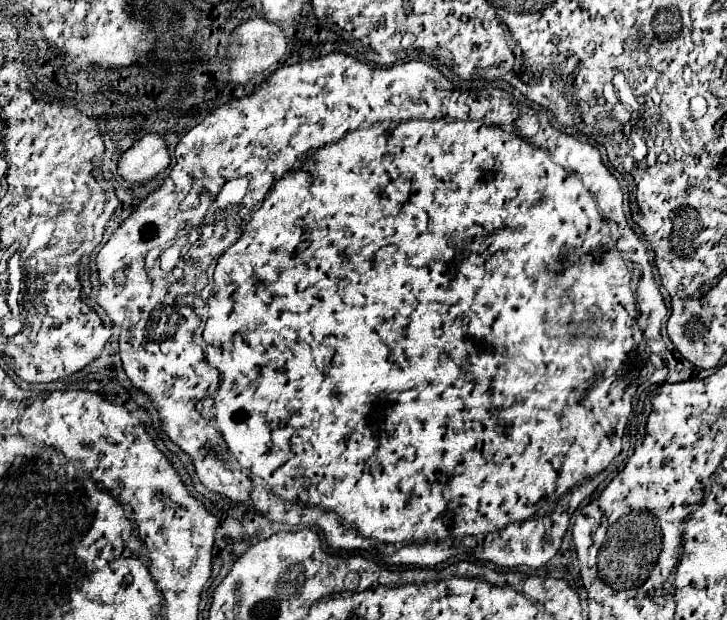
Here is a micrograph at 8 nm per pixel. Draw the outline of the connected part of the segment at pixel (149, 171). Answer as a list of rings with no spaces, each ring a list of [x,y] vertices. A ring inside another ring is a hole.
[[[150,133],[120,157],[118,175],[132,185],[142,185],[152,181],[168,165],[170,155],[164,139],[158,133]]]

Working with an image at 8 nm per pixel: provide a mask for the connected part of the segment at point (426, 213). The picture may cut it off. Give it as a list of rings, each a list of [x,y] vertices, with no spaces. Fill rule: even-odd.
[[[330,53],[330,55],[326,55],[326,57],[320,57],[320,59],[312,59],[312,61],[302,61],[302,63],[296,63],[296,65],[290,65],[290,67],[282,67],[282,69],[278,69],[278,71],[276,71],[276,73],[274,73],[274,75],[272,75],[272,77],[270,77],[270,79],[268,79],[268,81],[264,81],[264,83],[262,83],[262,85],[260,85],[260,87],[258,87],[258,89],[256,89],[256,91],[254,91],[254,93],[252,93],[252,95],[250,95],[250,97],[244,97],[244,99],[238,99],[238,101],[232,101],[232,103],[226,103],[226,105],[222,105],[222,107],[218,107],[218,109],[216,109],[216,111],[214,111],[214,113],[210,113],[210,115],[208,115],[208,117],[206,117],[206,119],[204,119],[204,121],[202,121],[202,123],[200,123],[200,125],[196,125],[196,127],[194,127],[194,129],[190,129],[190,131],[188,131],[188,133],[186,133],[186,135],[184,135],[184,137],[182,137],[182,139],[180,139],[180,143],[178,143],[178,145],[176,145],[176,153],[174,153],[174,155],[176,155],[176,165],[174,165],[174,169],[172,169],[172,171],[170,171],[170,175],[168,175],[168,179],[166,179],[166,181],[164,181],[164,185],[162,185],[162,187],[160,187],[160,189],[158,189],[158,191],[154,191],[154,193],[152,193],[152,195],[148,195],[148,197],[146,197],[146,199],[144,199],[144,201],[142,201],[142,203],[140,203],[140,205],[138,205],[138,207],[136,207],[136,209],[134,209],[134,213],[132,213],[132,215],[130,215],[130,217],[128,217],[128,219],[126,219],[126,221],[124,221],[124,223],[122,223],[122,225],[120,225],[120,227],[118,227],[118,229],[116,229],[116,231],[114,231],[114,233],[112,233],[112,237],[110,237],[110,239],[108,239],[108,243],[106,243],[106,245],[104,245],[104,247],[102,247],[102,249],[100,249],[100,253],[98,253],[98,257],[96,257],[96,267],[98,267],[98,279],[100,279],[100,289],[98,289],[98,297],[96,297],[96,301],[98,301],[98,305],[100,305],[100,307],[104,307],[104,309],[106,309],[106,313],[108,313],[108,317],[110,317],[110,319],[112,319],[112,322],[113,322],[113,324],[114,324],[114,325],[118,325],[118,327],[120,327],[120,341],[118,341],[118,343],[120,343],[120,357],[122,357],[122,363],[124,363],[124,371],[126,371],[126,375],[128,375],[128,379],[130,379],[130,381],[132,381],[132,385],[134,385],[134,389],[138,389],[138,391],[142,391],[142,393],[144,393],[144,395],[148,395],[148,397],[150,397],[150,399],[152,399],[152,405],[154,405],[154,409],[156,409],[156,411],[158,411],[158,415],[160,415],[160,425],[162,425],[162,431],[164,431],[164,433],[166,433],[166,435],[168,435],[168,439],[170,439],[170,441],[174,441],[174,443],[176,443],[176,445],[178,445],[178,447],[180,447],[180,449],[182,449],[182,451],[184,451],[184,453],[188,453],[188,455],[190,455],[190,459],[192,459],[192,463],[194,463],[194,467],[196,467],[196,473],[198,473],[198,479],[200,479],[200,483],[202,483],[202,485],[206,485],[206,487],[208,487],[208,489],[210,489],[210,491],[216,491],[216,493],[220,493],[220,495],[226,495],[226,497],[230,497],[230,499],[234,499],[234,501],[244,501],[244,494],[245,494],[245,493],[250,493],[250,492],[251,492],[251,491],[252,491],[252,493],[250,493],[250,505],[252,505],[252,507],[254,507],[254,509],[256,509],[256,511],[260,511],[260,513],[264,513],[264,515],[266,515],[266,517],[268,517],[268,519],[270,519],[270,521],[276,521],[276,523],[288,523],[288,525],[310,525],[310,527],[312,527],[312,523],[314,523],[314,524],[315,524],[315,525],[316,525],[316,527],[320,527],[320,517],[324,517],[324,511],[332,511],[332,513],[338,513],[338,515],[340,515],[340,517],[342,517],[342,519],[344,519],[344,523],[348,523],[348,525],[352,525],[352,527],[356,527],[356,529],[360,529],[360,533],[364,533],[364,537],[374,537],[374,539],[378,539],[378,541],[384,541],[384,543],[402,543],[402,541],[422,541],[422,543],[412,543],[412,547],[410,547],[410,565],[420,565],[420,567],[430,567],[430,565],[432,565],[432,567],[434,567],[434,565],[438,565],[438,563],[442,563],[442,561],[446,561],[446,559],[448,559],[448,557],[452,557],[452,555],[458,555],[458,553],[470,553],[470,539],[468,539],[468,537],[466,537],[466,535],[478,535],[478,533],[489,533],[489,534],[488,534],[488,535],[487,535],[487,536],[486,536],[486,538],[485,538],[485,540],[484,540],[484,541],[483,541],[483,543],[482,543],[482,545],[481,545],[481,546],[480,546],[480,545],[478,545],[478,546],[477,546],[477,547],[476,547],[476,548],[475,548],[475,549],[474,549],[474,555],[475,555],[475,557],[476,557],[476,558],[477,558],[477,559],[478,559],[478,560],[482,560],[482,561],[485,561],[485,562],[492,562],[492,561],[488,561],[488,559],[490,559],[490,549],[492,549],[492,547],[494,547],[494,549],[498,549],[498,565],[497,565],[497,566],[501,566],[501,567],[504,567],[504,565],[516,565],[516,563],[520,563],[520,561],[524,561],[524,565],[520,565],[520,566],[526,566],[526,567],[534,567],[534,569],[536,569],[536,567],[544,567],[544,565],[546,565],[546,563],[548,563],[548,561],[550,561],[550,559],[552,559],[552,557],[554,557],[554,555],[556,555],[556,553],[558,553],[558,549],[560,549],[560,545],[562,545],[562,537],[564,537],[564,533],[566,533],[566,529],[568,529],[568,523],[570,523],[570,517],[572,517],[572,513],[574,513],[574,511],[576,511],[576,507],[578,507],[578,505],[580,505],[580,504],[581,504],[581,503],[582,503],[582,502],[583,502],[583,501],[584,501],[584,500],[585,500],[585,499],[586,499],[586,497],[590,497],[590,495],[592,495],[592,493],[594,493],[594,491],[596,491],[596,487],[598,487],[598,485],[600,485],[600,483],[602,483],[602,481],[604,481],[604,477],[606,477],[606,475],[608,475],[608,473],[606,473],[606,471],[604,471],[604,470],[606,470],[606,467],[609,467],[609,465],[610,465],[610,464],[611,464],[611,463],[612,463],[612,459],[614,459],[614,457],[616,457],[616,455],[618,455],[618,453],[620,453],[620,452],[621,452],[621,446],[622,446],[622,439],[623,439],[623,437],[624,437],[624,436],[625,436],[625,433],[626,433],[626,428],[627,428],[627,426],[628,426],[628,415],[630,415],[630,411],[632,411],[632,409],[633,409],[633,404],[632,404],[632,402],[633,402],[633,400],[635,400],[635,399],[636,399],[636,397],[637,397],[637,396],[638,396],[638,393],[642,393],[642,392],[643,392],[643,389],[646,389],[646,388],[648,388],[648,387],[650,387],[650,386],[651,386],[651,385],[653,385],[653,384],[651,384],[651,376],[652,376],[652,374],[653,374],[653,373],[654,373],[654,372],[655,372],[655,371],[656,371],[656,369],[654,369],[654,368],[652,368],[652,367],[651,367],[651,368],[648,368],[648,363],[647,363],[647,362],[648,362],[648,359],[647,359],[647,356],[650,356],[650,355],[651,355],[651,354],[657,354],[657,355],[659,355],[659,356],[661,356],[661,357],[662,357],[662,358],[664,358],[664,354],[665,354],[665,355],[666,355],[666,354],[667,354],[667,352],[668,352],[668,350],[667,350],[667,347],[666,347],[666,344],[665,344],[665,342],[664,342],[664,341],[662,341],[662,335],[660,335],[660,325],[662,325],[662,321],[664,321],[664,317],[666,317],[666,313],[668,313],[668,309],[666,309],[666,305],[664,305],[664,299],[662,299],[662,293],[660,293],[660,289],[658,289],[658,285],[656,285],[656,283],[654,283],[654,279],[652,279],[652,271],[650,271],[650,263],[648,263],[648,257],[646,257],[646,249],[647,249],[647,255],[648,255],[648,248],[647,248],[647,246],[646,246],[646,244],[645,244],[645,243],[644,243],[644,241],[643,241],[643,240],[642,240],[642,239],[641,239],[641,238],[640,238],[640,236],[639,236],[639,235],[637,235],[637,233],[635,233],[635,232],[634,232],[634,231],[633,231],[633,230],[632,230],[632,229],[631,229],[631,227],[630,227],[630,226],[629,226],[629,225],[628,225],[628,223],[627,223],[627,220],[626,220],[626,217],[625,217],[625,214],[624,214],[624,209],[622,209],[622,191],[621,191],[621,187],[620,187],[620,185],[618,185],[618,179],[616,179],[616,177],[614,177],[614,175],[612,175],[612,173],[610,173],[610,171],[608,171],[608,169],[606,169],[606,167],[604,167],[604,163],[602,163],[602,161],[600,161],[600,153],[598,153],[598,149],[596,149],[596,147],[592,147],[592,145],[590,145],[590,143],[582,143],[582,141],[578,141],[578,139],[574,139],[574,137],[570,137],[570,135],[567,135],[567,134],[565,134],[565,133],[562,133],[562,132],[558,132],[558,131],[557,131],[557,130],[556,130],[556,129],[554,129],[554,128],[553,128],[553,127],[552,127],[552,126],[550,126],[550,127],[548,127],[548,126],[547,126],[547,128],[545,128],[545,129],[544,129],[544,128],[542,128],[542,127],[541,127],[541,128],[540,128],[540,129],[539,129],[539,131],[538,131],[538,133],[537,133],[537,134],[536,134],[536,139],[535,139],[535,143],[534,143],[534,144],[533,144],[533,143],[531,143],[531,142],[529,142],[529,141],[526,141],[526,139],[523,139],[523,138],[522,138],[522,137],[520,137],[520,135],[514,135],[514,133],[508,133],[508,131],[504,131],[504,129],[502,129],[502,127],[496,127],[496,125],[506,125],[506,123],[512,123],[512,124],[514,124],[514,121],[516,121],[516,119],[518,119],[518,118],[519,118],[519,117],[520,117],[520,115],[521,115],[521,114],[520,114],[520,109],[518,109],[518,105],[516,105],[516,103],[512,103],[512,101],[514,101],[514,97],[512,97],[512,95],[510,95],[510,93],[506,93],[506,91],[502,91],[502,89],[496,89],[496,87],[494,87],[494,89],[490,89],[490,91],[478,91],[478,89],[476,89],[476,91],[450,91],[450,81],[448,81],[448,79],[446,79],[446,77],[444,77],[444,75],[442,75],[442,73],[440,73],[440,71],[438,71],[438,69],[436,69],[436,67],[434,67],[434,65],[428,65],[428,63],[424,63],[424,61],[408,61],[408,63],[400,63],[400,65],[392,65],[392,67],[386,67],[386,69],[374,69],[374,67],[368,67],[368,65],[364,65],[364,63],[360,63],[360,61],[356,61],[356,59],[352,59],[352,57],[350,57],[350,55],[344,55],[344,53]],[[238,177],[246,177],[246,179],[248,179],[248,191],[246,191],[246,195],[244,195],[244,197],[242,197],[242,201],[240,201],[240,203],[236,203],[236,205],[230,205],[230,207],[226,207],[226,209],[222,209],[222,210],[226,210],[226,211],[228,211],[228,216],[227,216],[227,219],[226,219],[226,217],[225,217],[225,218],[220,218],[220,217],[218,217],[218,222],[216,222],[216,223],[215,223],[215,224],[214,224],[214,232],[213,232],[213,236],[212,236],[212,237],[211,237],[211,238],[210,238],[210,239],[204,239],[204,241],[202,241],[202,239],[200,239],[200,225],[202,225],[202,209],[200,209],[200,207],[192,207],[192,209],[190,209],[190,207],[188,207],[188,209],[183,209],[183,206],[184,206],[184,204],[185,204],[185,199],[198,199],[198,197],[199,197],[199,195],[200,195],[200,194],[201,194],[201,193],[202,193],[202,191],[204,191],[204,188],[205,188],[205,186],[208,186],[208,185],[209,185],[209,183],[210,183],[210,184],[212,184],[212,183],[214,183],[214,184],[215,184],[215,183],[217,183],[217,181],[225,181],[225,183],[224,183],[224,184],[223,184],[223,186],[222,186],[222,187],[224,187],[224,185],[226,185],[226,183],[228,183],[228,181],[230,181],[230,179],[238,179]],[[182,217],[186,217],[186,221],[184,221],[184,223],[182,223],[182,225],[180,225],[180,229],[179,229],[179,224],[180,224],[180,222],[181,222],[181,219],[182,219]],[[612,227],[618,227],[618,230],[619,230],[619,233],[620,233],[620,239],[619,239],[619,240],[617,240],[617,242],[616,242],[616,241],[614,241],[614,237],[612,237]],[[154,247],[164,247],[164,249],[162,249],[162,251],[158,251],[158,253],[156,253],[156,251],[154,251],[154,253],[152,253],[152,257],[148,257],[148,259],[158,259],[158,261],[160,261],[160,265],[158,265],[158,263],[154,263],[154,265],[152,265],[152,267],[150,267],[150,269],[148,269],[148,267],[146,267],[146,255],[148,255],[148,253],[150,253],[150,251],[152,251],[152,249],[154,249]],[[208,397],[211,397],[211,398],[212,398],[212,399],[213,399],[213,401],[214,401],[214,407],[216,407],[216,423],[218,423],[218,429],[220,429],[220,433],[222,433],[222,437],[224,437],[224,439],[222,439],[222,437],[220,437],[220,433],[216,433],[216,425],[212,425],[212,421],[214,421],[214,419],[206,419],[206,417],[202,417],[202,415],[200,415],[200,411],[198,411],[198,407],[196,407],[196,405],[198,405],[198,403],[200,403],[200,401],[202,401],[202,399],[208,399]],[[230,457],[232,457],[232,461],[234,461],[234,465],[232,465],[232,469],[240,469],[240,471],[244,471],[244,473],[246,473],[246,475],[248,475],[248,479],[246,479],[246,475],[244,475],[244,473],[240,473],[240,471],[232,471],[232,469],[230,469],[230,465],[228,465],[228,463],[230,463]],[[543,508],[544,508],[544,510],[546,510],[546,511],[550,511],[550,512],[551,512],[551,513],[546,513],[546,515],[536,515],[536,517],[533,517],[533,516],[532,516],[532,515],[534,515],[534,513],[536,513],[536,511],[538,511],[538,509],[542,509],[542,510],[543,510]],[[524,521],[526,521],[526,525],[524,525],[524,553],[518,553],[518,551],[512,551],[512,549],[516,549],[516,543],[518,543],[518,541],[516,541],[516,539],[520,539],[520,537],[522,537],[522,535],[518,535],[518,533],[520,533],[520,531],[518,531],[518,527],[520,527],[520,523],[524,523]]]

